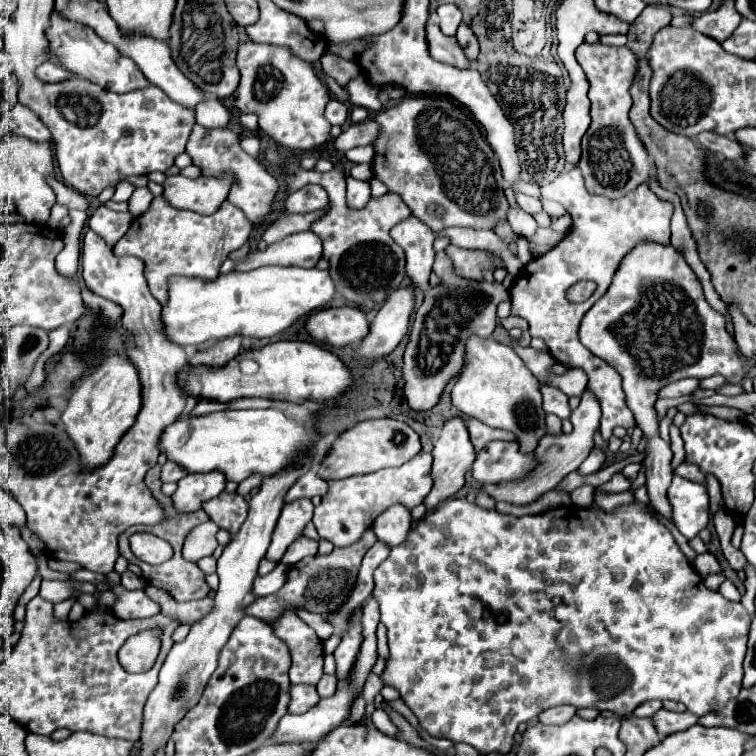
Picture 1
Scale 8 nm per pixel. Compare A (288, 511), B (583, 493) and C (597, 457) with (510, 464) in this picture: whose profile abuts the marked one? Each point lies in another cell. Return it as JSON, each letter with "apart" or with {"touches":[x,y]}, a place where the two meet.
{"A":"apart","B":"apart","C":"apart"}

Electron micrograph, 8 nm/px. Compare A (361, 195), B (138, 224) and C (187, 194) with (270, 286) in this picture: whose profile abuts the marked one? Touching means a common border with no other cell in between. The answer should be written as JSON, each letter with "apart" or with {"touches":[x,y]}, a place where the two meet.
{"A":"apart","B":{"touches":[185,277]},"C":"apart"}

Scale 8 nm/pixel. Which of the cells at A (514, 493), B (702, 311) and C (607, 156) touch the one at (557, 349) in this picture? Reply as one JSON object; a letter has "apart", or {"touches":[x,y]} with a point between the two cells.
{"A":{"touches":[599,405]},"B":{"touches":[591,307]},"C":{"touches":[603,192]}}

